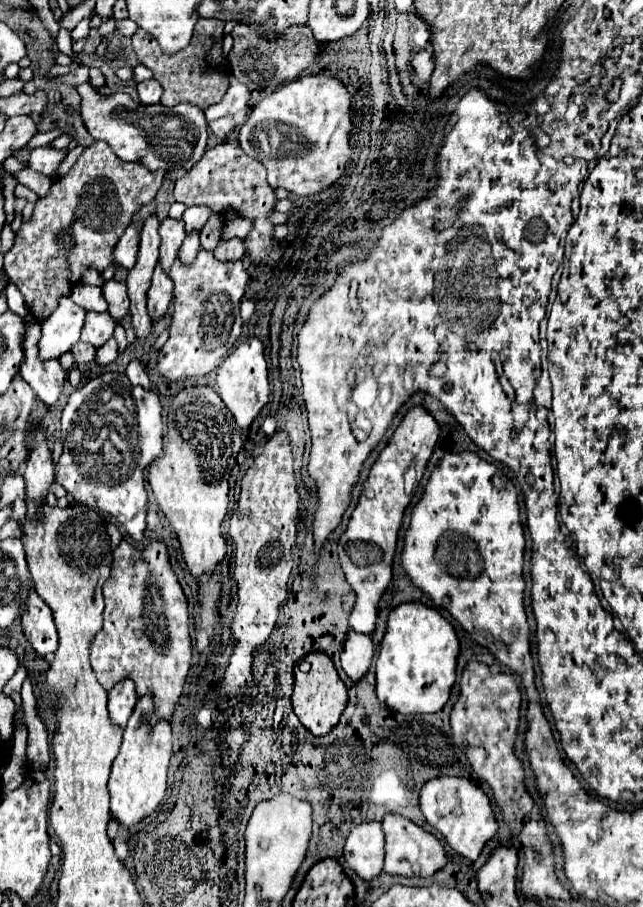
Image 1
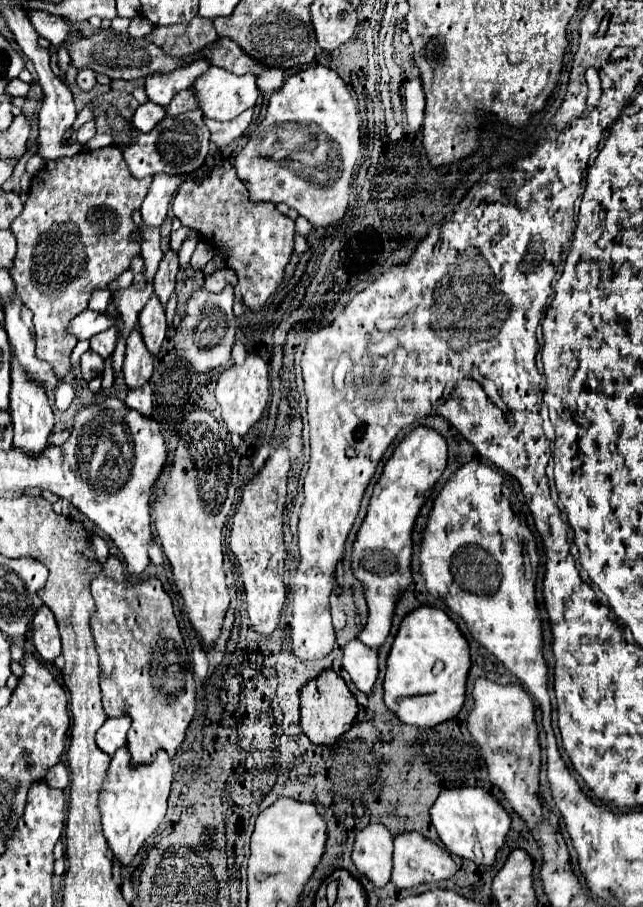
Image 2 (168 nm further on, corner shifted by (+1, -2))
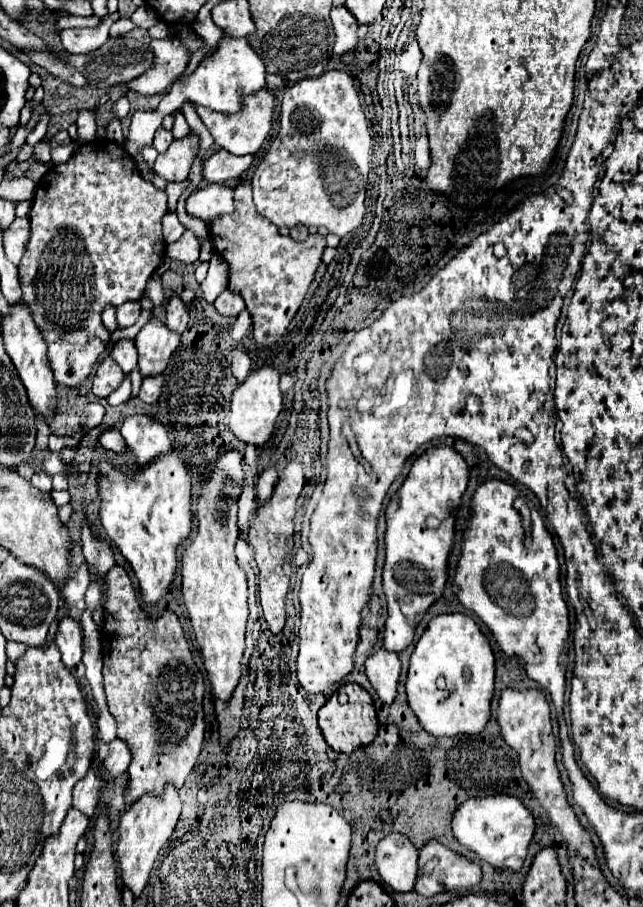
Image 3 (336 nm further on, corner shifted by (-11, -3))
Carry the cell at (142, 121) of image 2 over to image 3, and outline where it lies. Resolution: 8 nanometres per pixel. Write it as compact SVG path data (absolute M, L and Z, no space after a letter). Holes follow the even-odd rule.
M158 128L156 130L156 136L154 136L154 148L158 150L158 154L162 154L162 152L166 152L168 150L168 146L174 142L174 136L172 136L172 132L170 130L164 130L164 128Z

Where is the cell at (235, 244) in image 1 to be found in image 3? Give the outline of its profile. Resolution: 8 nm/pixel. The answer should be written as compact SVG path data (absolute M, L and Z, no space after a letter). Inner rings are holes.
M224 290L216 302L214 302L214 308L218 314L222 316L228 316L228 318L236 318L242 310L244 310L244 300L240 296L236 296L234 292L230 290Z

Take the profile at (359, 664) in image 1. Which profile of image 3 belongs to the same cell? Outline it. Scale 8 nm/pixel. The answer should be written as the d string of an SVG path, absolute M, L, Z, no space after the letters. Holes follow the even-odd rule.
M378 650L366 660L366 676L372 682L382 702L392 704L396 698L396 686L400 678L400 660L396 652Z

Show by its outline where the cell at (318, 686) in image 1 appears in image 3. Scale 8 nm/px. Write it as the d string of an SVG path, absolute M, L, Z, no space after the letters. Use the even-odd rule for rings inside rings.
M346 684L340 686L338 692L320 708L318 712L318 722L322 728L322 734L326 738L326 742L330 744L330 748L334 752L342 752L342 754L352 754L354 750L358 750L360 746L368 746L372 744L372 740L378 734L378 716L376 716L376 708L374 708L374 700L372 696L358 684ZM338 694L346 696L346 702L338 700Z

